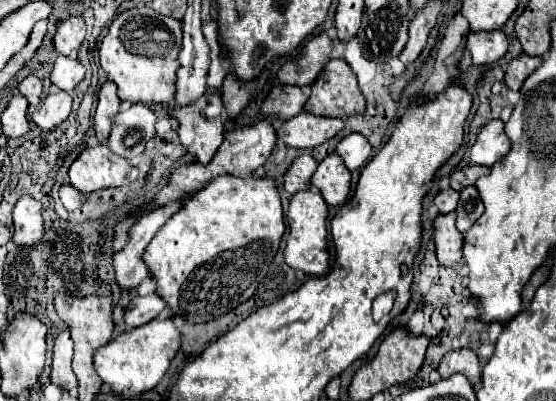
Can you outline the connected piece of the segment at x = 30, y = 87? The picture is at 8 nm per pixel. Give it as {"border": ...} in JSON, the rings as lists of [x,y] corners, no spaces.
{"border":[[[28,74],[20,84],[18,84],[18,90],[26,96],[26,98],[32,98],[32,96],[40,96],[42,94],[42,80],[34,74]]]}

